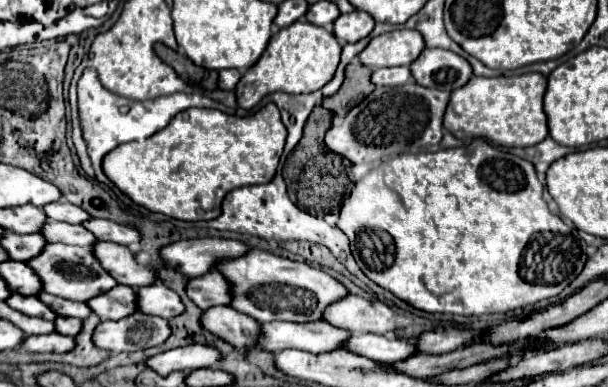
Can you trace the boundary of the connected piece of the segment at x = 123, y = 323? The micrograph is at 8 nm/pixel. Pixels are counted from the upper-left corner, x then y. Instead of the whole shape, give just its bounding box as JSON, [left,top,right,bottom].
[92,313,170,353]

